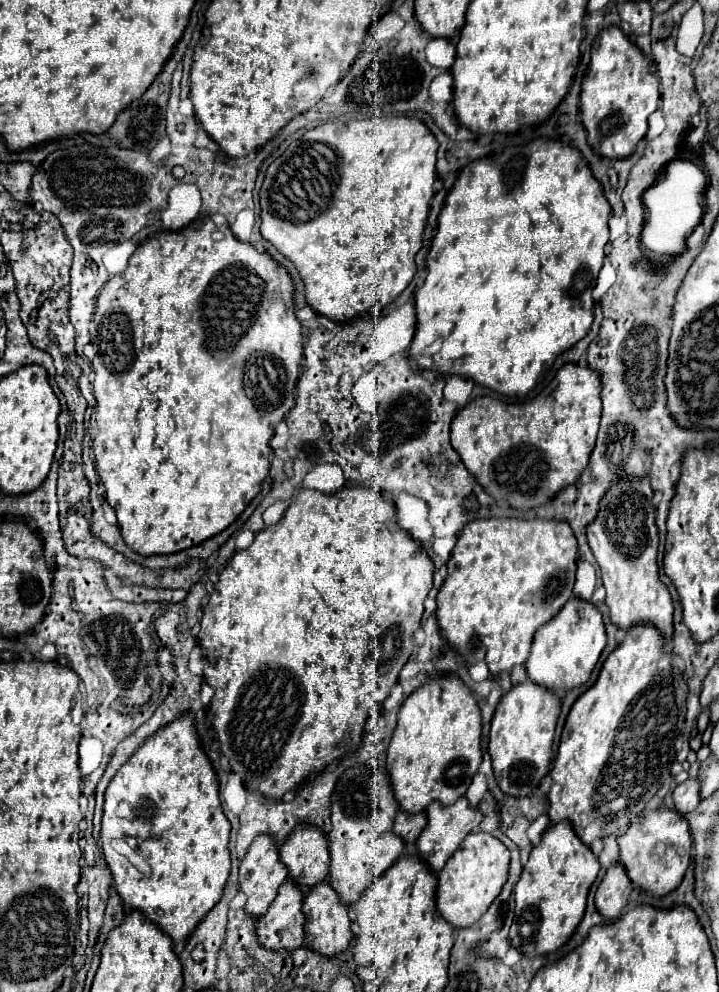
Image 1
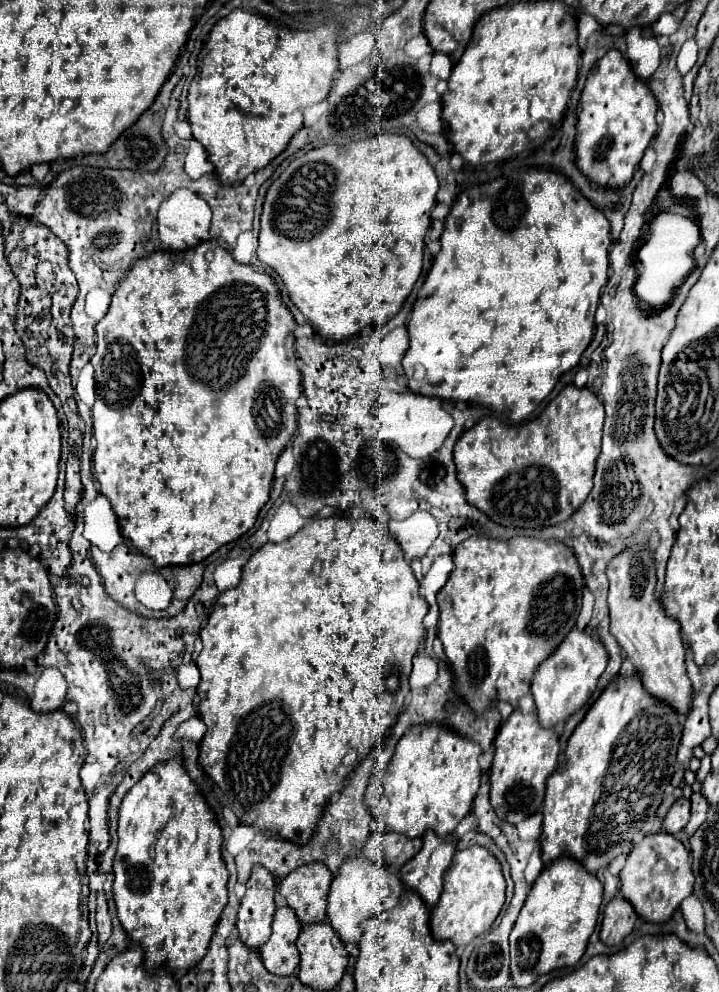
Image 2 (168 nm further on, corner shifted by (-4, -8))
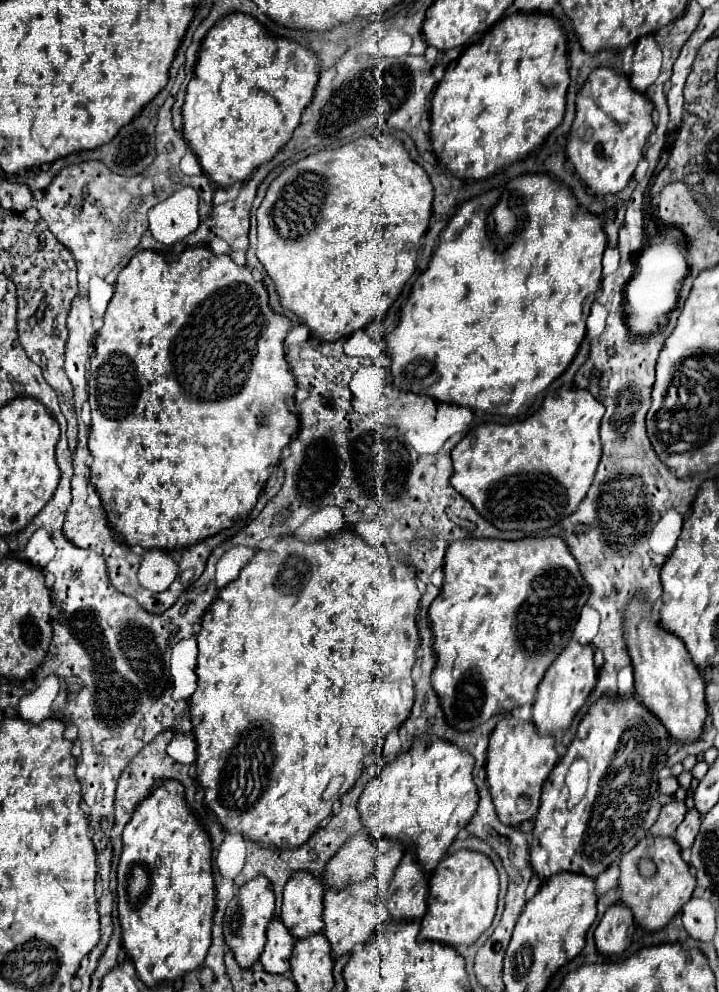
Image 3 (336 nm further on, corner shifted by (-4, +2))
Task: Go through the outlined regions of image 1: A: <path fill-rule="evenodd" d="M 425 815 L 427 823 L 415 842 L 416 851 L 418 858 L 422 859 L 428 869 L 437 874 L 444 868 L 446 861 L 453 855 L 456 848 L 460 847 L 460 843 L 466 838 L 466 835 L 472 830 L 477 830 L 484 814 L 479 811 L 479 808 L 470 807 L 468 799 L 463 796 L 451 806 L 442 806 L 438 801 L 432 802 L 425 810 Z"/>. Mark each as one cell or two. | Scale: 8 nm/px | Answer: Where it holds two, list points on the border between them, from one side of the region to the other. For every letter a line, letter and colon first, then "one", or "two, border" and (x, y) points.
A: one

